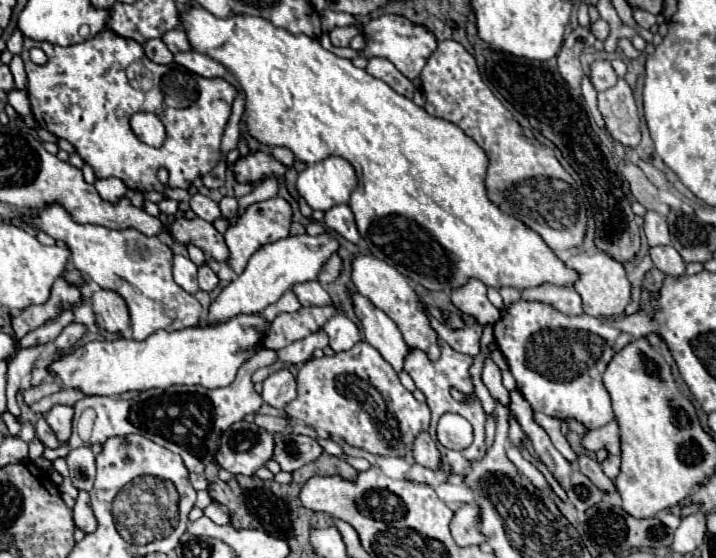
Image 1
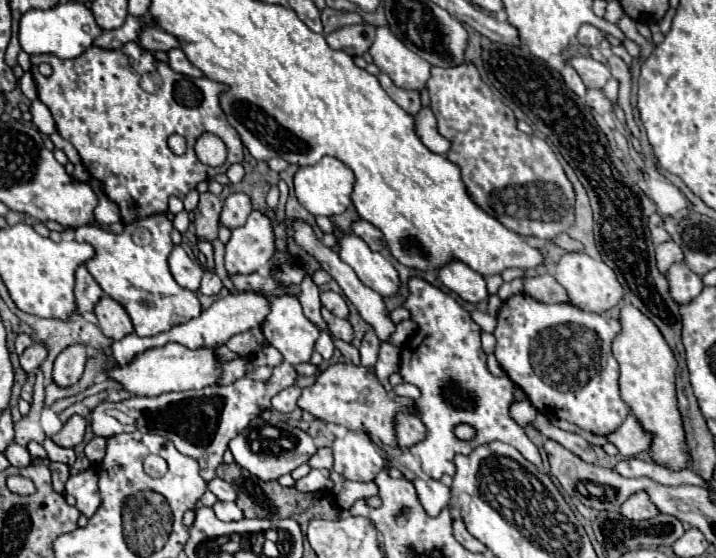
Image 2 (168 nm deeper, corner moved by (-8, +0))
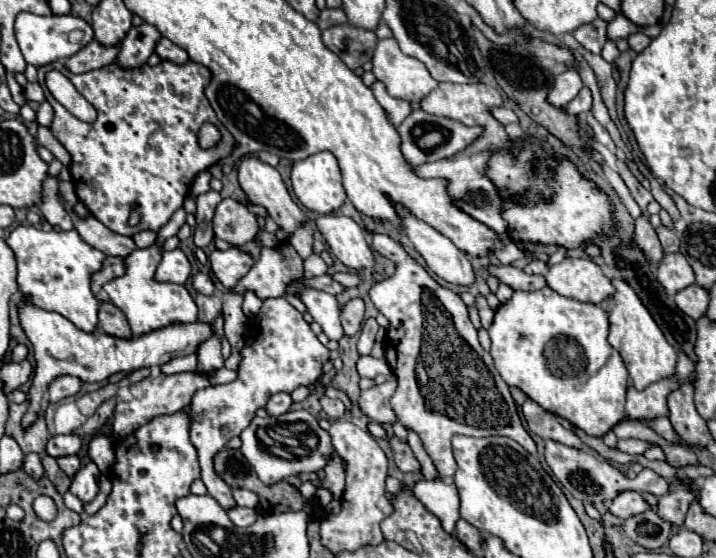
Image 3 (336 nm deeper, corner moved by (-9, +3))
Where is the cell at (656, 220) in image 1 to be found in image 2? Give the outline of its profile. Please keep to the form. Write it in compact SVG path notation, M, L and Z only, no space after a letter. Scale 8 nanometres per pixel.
M668 240L668 242L662 242L656 246L656 262L658 262L658 268L662 274L666 274L668 268L680 260L684 260L684 254L682 254L680 246L676 246L674 240Z

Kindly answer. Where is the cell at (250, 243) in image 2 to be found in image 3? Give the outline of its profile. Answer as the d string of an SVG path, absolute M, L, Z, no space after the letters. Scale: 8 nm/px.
M231 247L227 251L213 251L209 255L209 261L217 281L227 289L231 289L255 263L247 253L241 253L237 247Z

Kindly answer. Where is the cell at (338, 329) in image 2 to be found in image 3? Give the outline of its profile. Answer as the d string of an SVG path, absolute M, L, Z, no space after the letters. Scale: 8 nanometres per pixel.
M301 287L299 289L299 299L305 303L307 311L321 325L323 333L329 339L339 341L343 337L343 327L341 327L341 319L339 319L341 309L339 309L339 303L337 303L335 295L329 295L325 291L311 289L311 287Z

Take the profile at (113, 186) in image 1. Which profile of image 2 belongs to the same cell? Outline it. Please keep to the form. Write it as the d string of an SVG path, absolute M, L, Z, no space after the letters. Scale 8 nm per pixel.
M102 196L94 210L94 216L102 226L110 226L110 224L120 222L120 208L108 196Z

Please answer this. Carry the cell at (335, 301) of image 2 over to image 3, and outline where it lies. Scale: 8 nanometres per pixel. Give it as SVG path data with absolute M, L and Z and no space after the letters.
M351 299L343 311L341 311L341 323L345 329L347 337L355 337L361 329L361 321L363 321L363 313L365 313L365 305L361 299Z

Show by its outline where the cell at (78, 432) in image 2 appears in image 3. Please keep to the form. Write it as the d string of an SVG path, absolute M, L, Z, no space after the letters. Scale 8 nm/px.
M53 435L47 443L47 455L55 459L75 455L79 449L81 449L81 439L77 435Z

